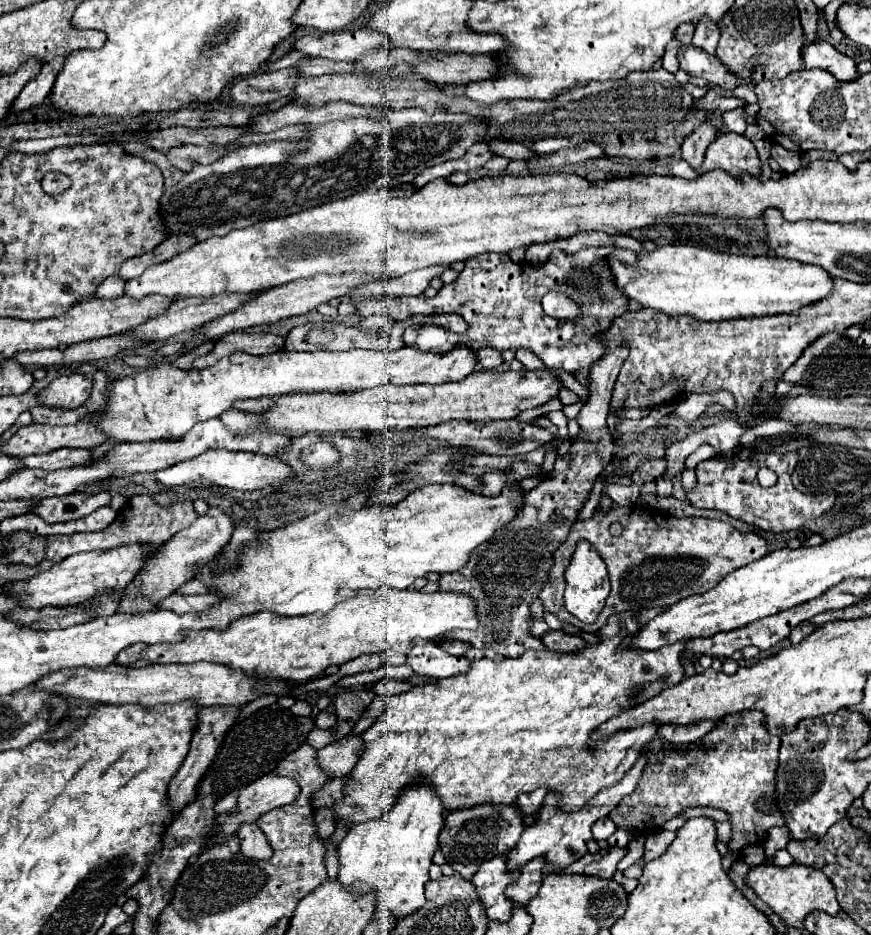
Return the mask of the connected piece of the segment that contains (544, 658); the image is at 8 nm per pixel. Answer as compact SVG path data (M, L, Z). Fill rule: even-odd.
M660 609L624 611L611 615L604 627L596 633L596 643L586 643L576 653L556 653L552 649L526 651L516 659L480 659L472 661L468 673L452 675L438 681L428 681L406 693L398 693L386 699L384 713L364 731L364 753L352 769L352 783L344 793L344 799L336 801L334 813L340 821L362 823L384 817L392 807L398 791L420 775L428 775L436 785L436 791L444 803L444 809L472 807L486 801L514 803L518 793L534 791L536 787L548 787L562 793L560 807L564 811L576 811L588 803L600 789L616 785L626 771L636 763L644 745L656 735L658 725L646 723L636 729L620 729L606 739L592 743L592 731L614 715L632 709L636 695L650 683L664 683L666 687L678 685L686 675L680 663L680 653L686 643L674 643L656 651L640 651L634 647L622 647L622 641L640 631Z

